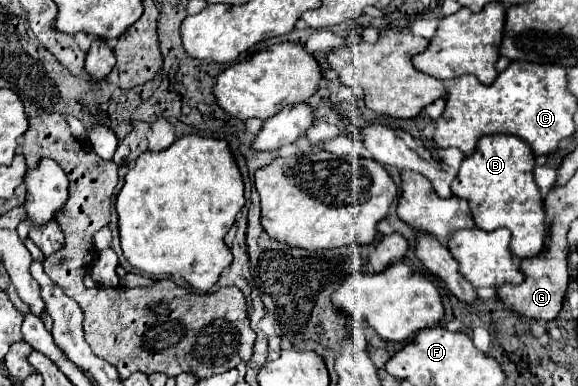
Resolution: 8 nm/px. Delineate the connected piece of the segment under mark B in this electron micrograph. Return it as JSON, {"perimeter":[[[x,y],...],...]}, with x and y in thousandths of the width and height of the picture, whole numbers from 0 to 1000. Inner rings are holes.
{"perimeter":[[[889,350],[834,355],[824,391],[803,407],[792,459],[782,469],[782,500],[813,526],[813,547],[827,593],[858,598],[875,588],[886,604],[882,645],[889,666],[920,666],[941,645],[945,583],[941,531],[931,479],[924,474],[924,402],[913,370]]]}

